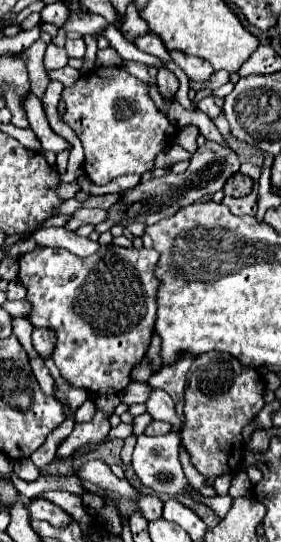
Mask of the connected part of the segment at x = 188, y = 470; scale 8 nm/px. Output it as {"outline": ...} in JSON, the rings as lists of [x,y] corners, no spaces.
{"outline":[[[180,448],[180,456],[182,456],[182,462],[184,462],[184,474],[188,474],[188,478],[190,478],[190,482],[192,482],[192,488],[196,488],[202,496],[216,496],[216,492],[214,492],[214,488],[208,484],[208,480],[206,480],[206,476],[202,476],[194,466],[192,466],[192,462],[188,460],[188,454],[186,454],[186,450],[184,448]]]}

